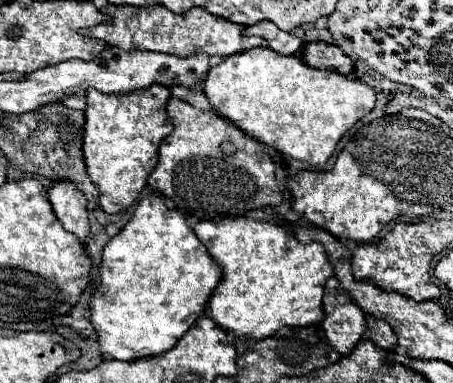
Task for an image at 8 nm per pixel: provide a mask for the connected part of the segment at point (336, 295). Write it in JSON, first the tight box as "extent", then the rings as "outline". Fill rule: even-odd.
{"extent":[323,287,365,357],"outline":[[[341,287],[329,291],[331,295],[327,293],[323,297],[323,331],[331,347],[335,347],[335,351],[345,357],[355,349],[365,331],[365,313],[349,299],[349,295]]]}

